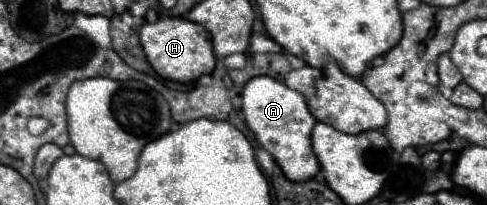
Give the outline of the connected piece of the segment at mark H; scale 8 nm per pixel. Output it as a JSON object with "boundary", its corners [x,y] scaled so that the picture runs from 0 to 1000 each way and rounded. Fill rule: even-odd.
{"boundary":[[[329,88],[324,107],[292,117],[287,205],[308,322],[341,390],[357,400],[402,400],[411,371],[431,361],[444,322],[444,273],[435,254],[435,195],[415,117],[390,107],[382,88]]]}

